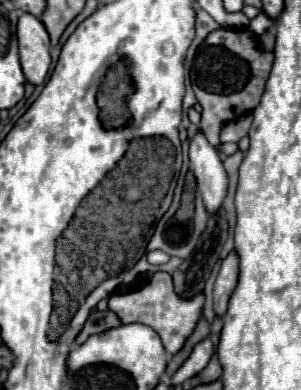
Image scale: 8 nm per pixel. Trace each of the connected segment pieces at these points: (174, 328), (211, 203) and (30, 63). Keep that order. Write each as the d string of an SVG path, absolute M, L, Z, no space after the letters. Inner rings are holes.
M157 272L149 278L149 282L135 290L135 292L127 292L127 294L113 294L109 298L109 310L113 310L123 324L131 324L131 322L141 322L151 326L159 336L161 342L165 346L165 350L169 354L175 354L181 350L183 342L187 340L187 336L193 332L199 316L201 316L201 308L203 308L203 294L197 294L191 300L183 300L175 294L173 290L173 280L167 272Z
M199 132L189 146L189 160L191 170L197 178L199 194L203 196L203 204L207 208L207 214L219 212L223 206L223 200L227 196L227 172L221 164L219 152L205 140L203 132Z
M23 14L17 24L17 38L19 38L19 58L23 74L27 82L37 86L45 80L51 64L49 34L39 18Z

